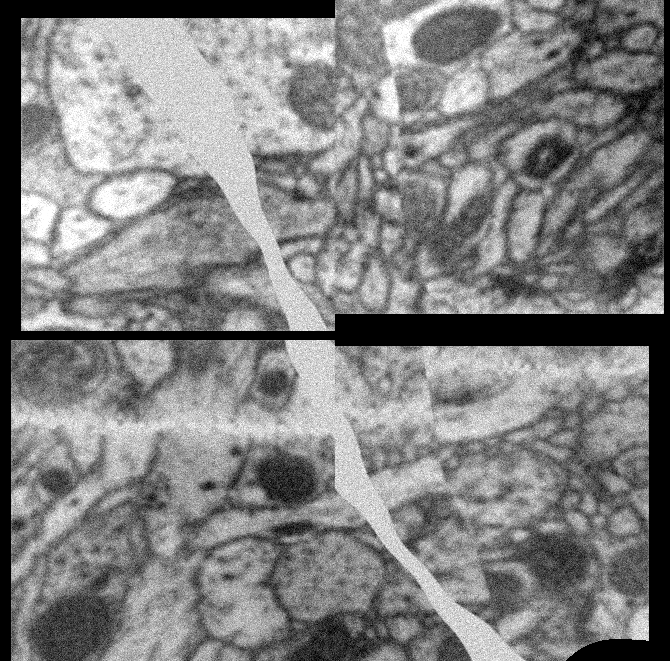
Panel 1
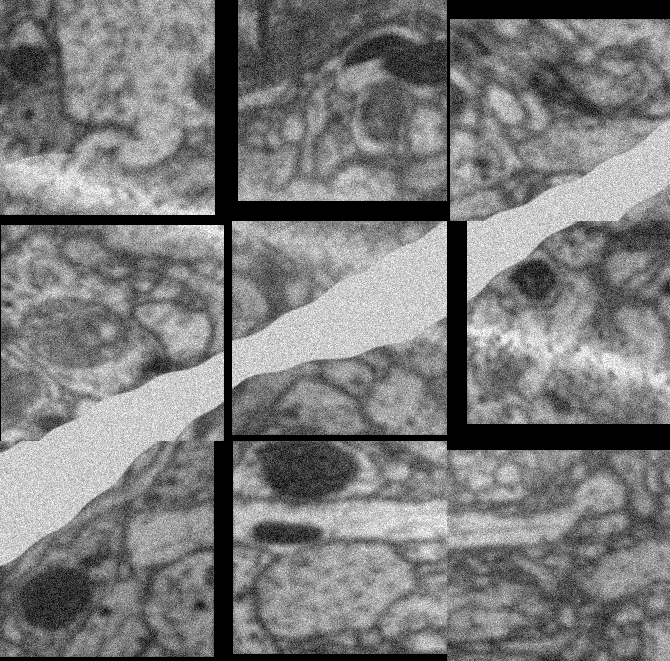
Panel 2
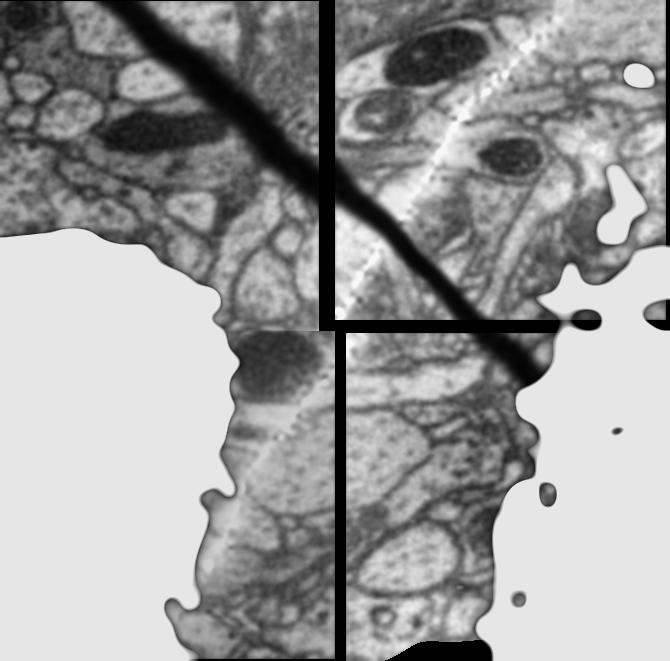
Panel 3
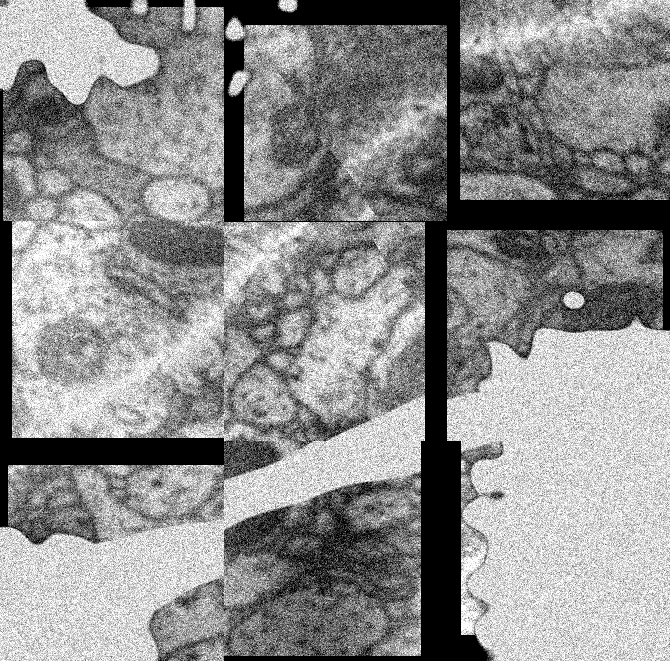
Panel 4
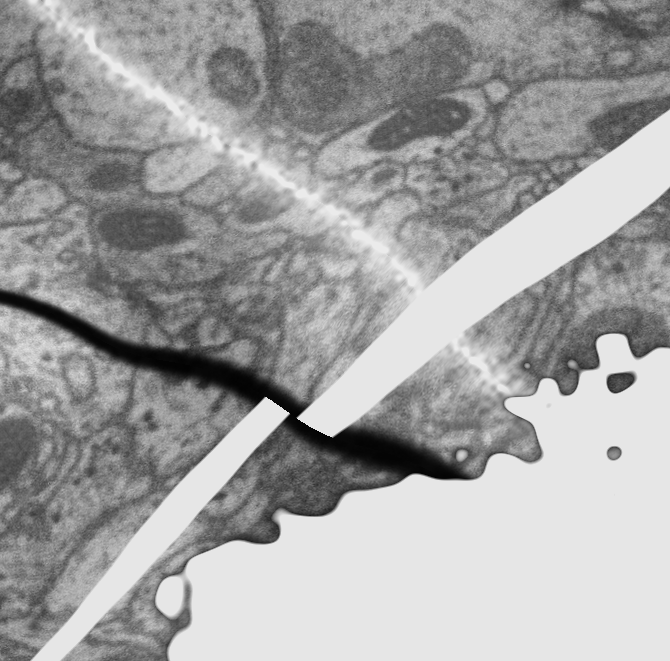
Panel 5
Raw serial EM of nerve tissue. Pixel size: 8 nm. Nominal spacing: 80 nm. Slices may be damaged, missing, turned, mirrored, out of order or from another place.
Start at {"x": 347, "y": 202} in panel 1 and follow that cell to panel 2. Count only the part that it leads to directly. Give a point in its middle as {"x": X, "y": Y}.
{"x": 328, "y": 154}

